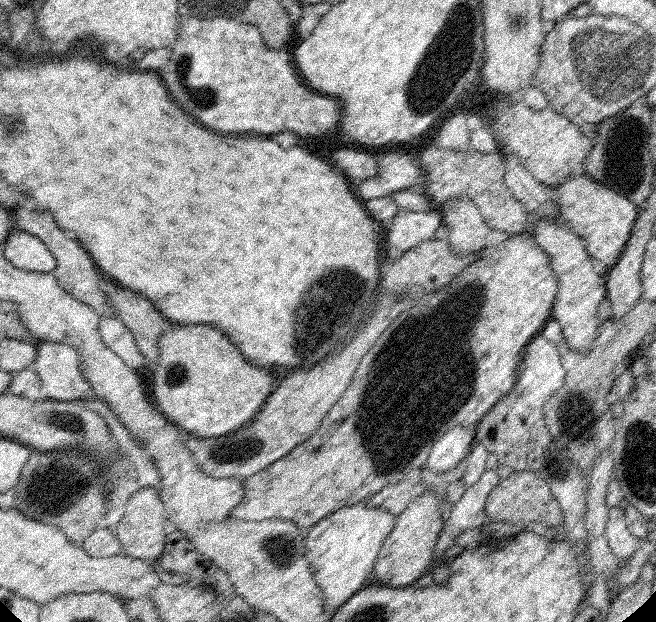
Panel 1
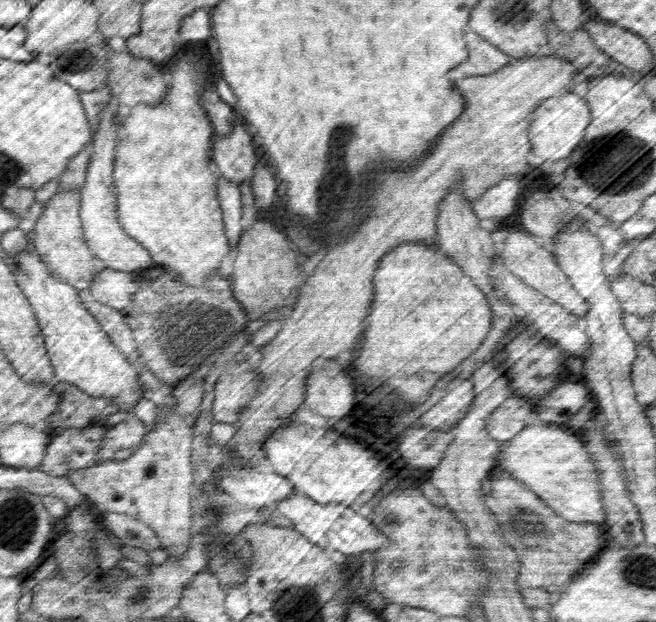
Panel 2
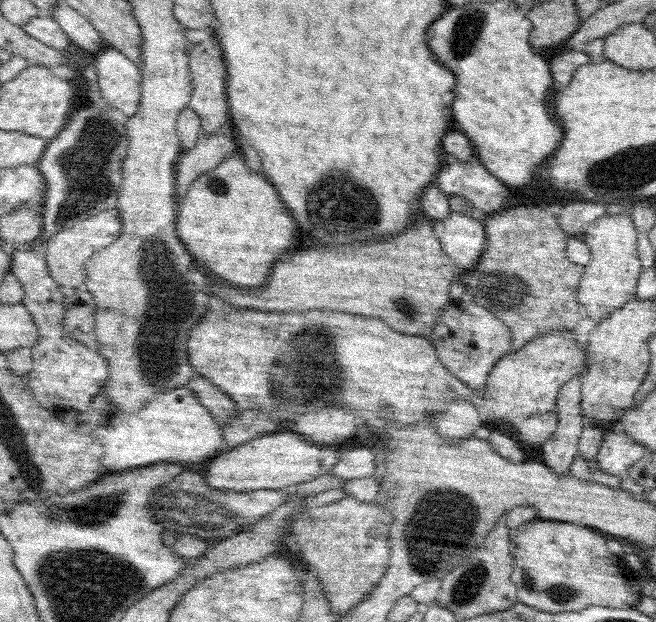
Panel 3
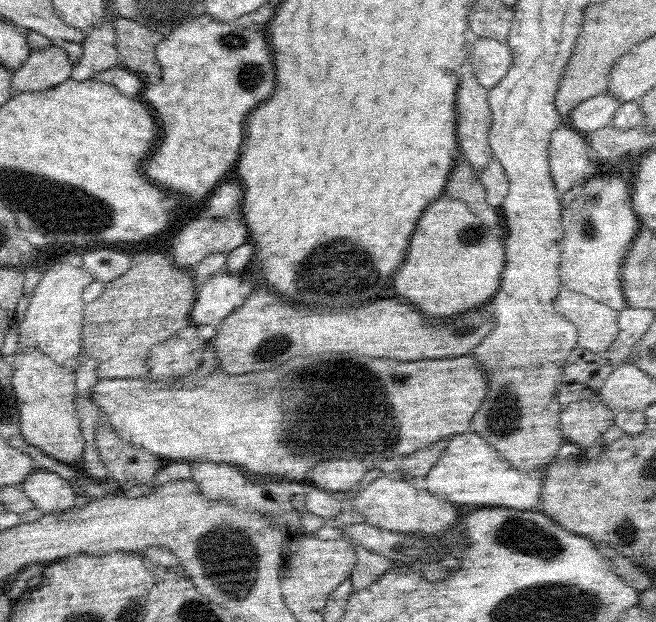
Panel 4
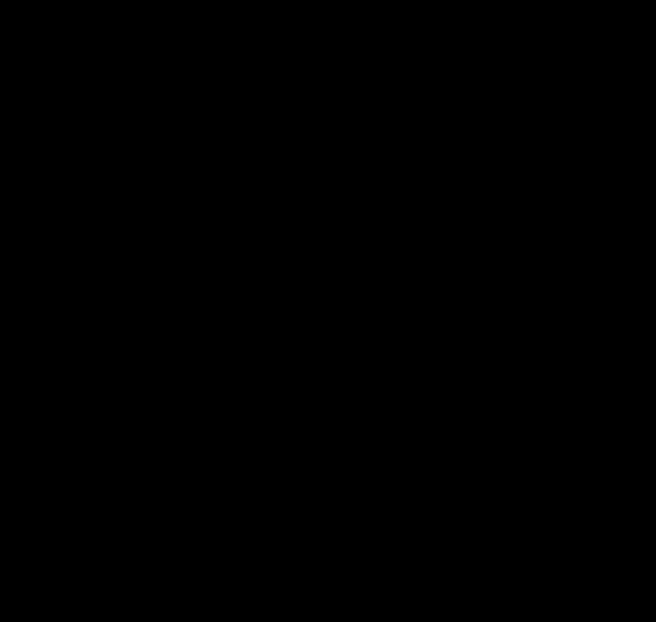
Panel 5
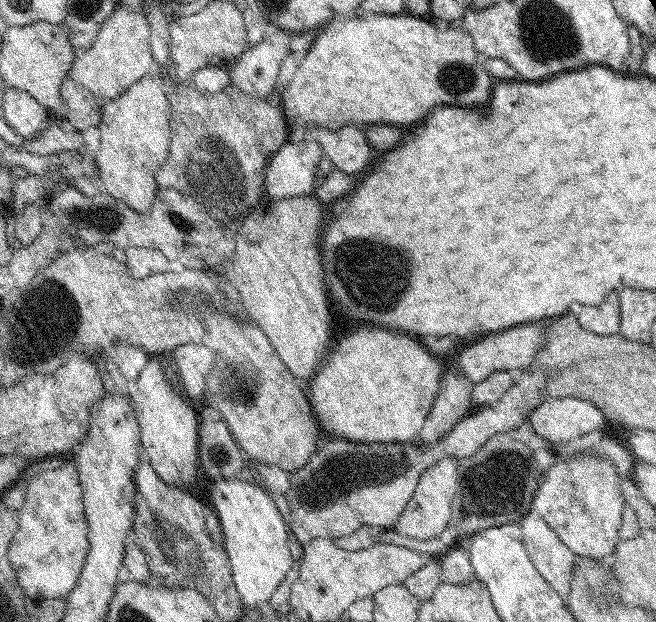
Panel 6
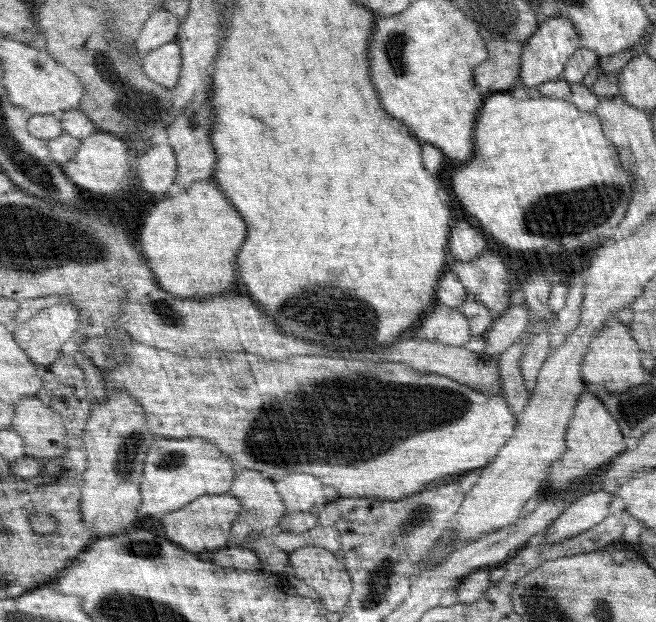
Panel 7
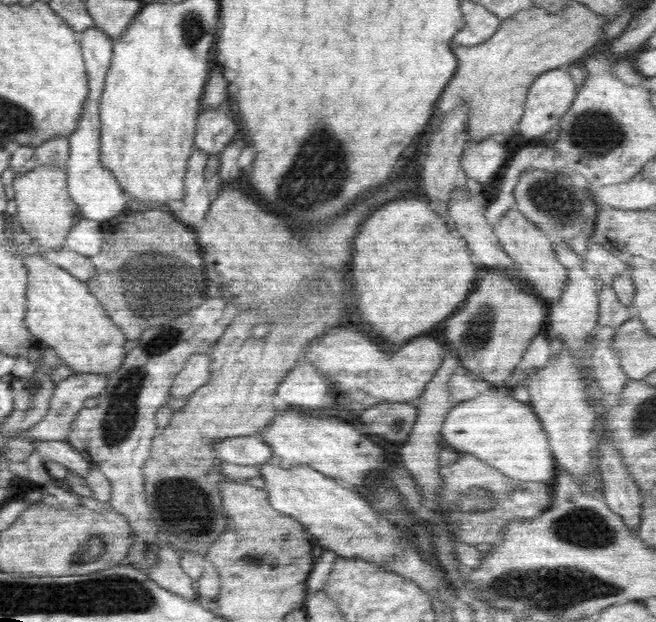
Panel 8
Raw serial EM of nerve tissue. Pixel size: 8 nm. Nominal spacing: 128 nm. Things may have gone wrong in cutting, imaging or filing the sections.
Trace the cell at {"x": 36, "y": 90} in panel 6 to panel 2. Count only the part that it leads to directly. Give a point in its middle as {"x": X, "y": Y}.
{"x": 0, "y": 397}

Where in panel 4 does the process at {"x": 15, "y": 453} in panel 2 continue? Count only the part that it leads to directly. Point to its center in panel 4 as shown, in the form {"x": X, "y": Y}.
{"x": 49, "y": 493}

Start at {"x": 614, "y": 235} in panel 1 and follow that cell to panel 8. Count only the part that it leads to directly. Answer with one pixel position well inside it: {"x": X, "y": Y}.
{"x": 0, "y": 282}

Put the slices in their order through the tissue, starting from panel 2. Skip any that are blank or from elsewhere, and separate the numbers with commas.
2, 8, 6, 3, 4, 1, 7

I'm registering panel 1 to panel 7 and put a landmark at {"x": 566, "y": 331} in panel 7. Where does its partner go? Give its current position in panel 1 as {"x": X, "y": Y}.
{"x": 513, "y": 164}

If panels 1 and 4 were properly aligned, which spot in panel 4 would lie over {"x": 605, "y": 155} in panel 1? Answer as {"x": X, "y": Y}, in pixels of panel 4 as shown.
{"x": 6, "y": 388}

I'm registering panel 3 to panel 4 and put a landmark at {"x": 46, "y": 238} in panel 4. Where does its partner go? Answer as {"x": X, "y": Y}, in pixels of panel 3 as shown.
{"x": 635, "y": 201}

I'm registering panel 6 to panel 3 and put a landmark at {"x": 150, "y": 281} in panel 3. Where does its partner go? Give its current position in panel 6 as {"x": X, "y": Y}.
{"x": 370, "y": 478}

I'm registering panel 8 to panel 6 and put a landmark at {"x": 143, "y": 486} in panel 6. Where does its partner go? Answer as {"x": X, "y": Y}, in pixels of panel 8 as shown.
{"x": 382, "y": 506}

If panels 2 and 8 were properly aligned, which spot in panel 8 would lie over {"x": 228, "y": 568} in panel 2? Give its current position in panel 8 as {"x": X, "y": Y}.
{"x": 181, "y": 516}

